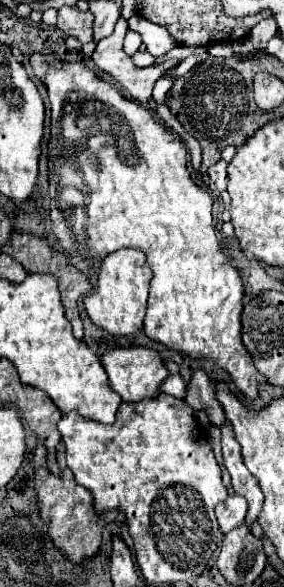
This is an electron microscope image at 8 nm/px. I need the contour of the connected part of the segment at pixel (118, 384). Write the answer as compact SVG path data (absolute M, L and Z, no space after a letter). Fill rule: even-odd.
M130 346L130 348L112 348L104 352L102 364L108 372L110 386L114 392L122 396L124 402L138 402L144 398L154 398L160 394L160 384L166 380L168 370L160 358L160 354L152 348Z

